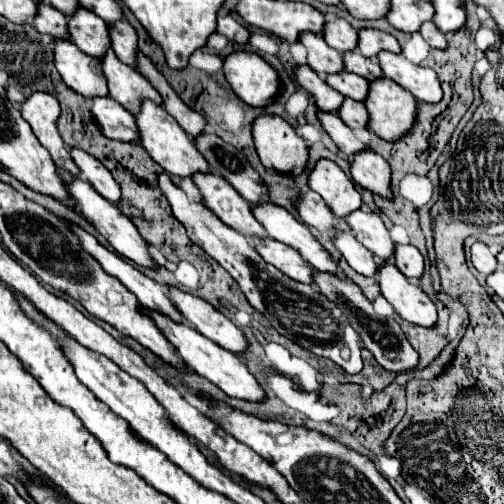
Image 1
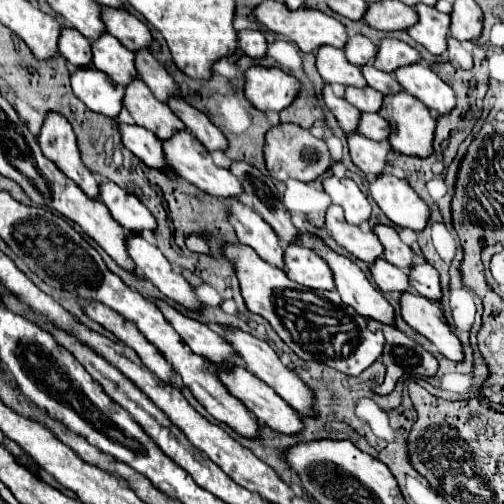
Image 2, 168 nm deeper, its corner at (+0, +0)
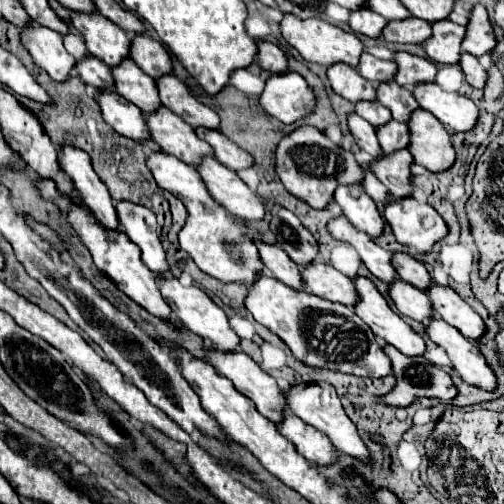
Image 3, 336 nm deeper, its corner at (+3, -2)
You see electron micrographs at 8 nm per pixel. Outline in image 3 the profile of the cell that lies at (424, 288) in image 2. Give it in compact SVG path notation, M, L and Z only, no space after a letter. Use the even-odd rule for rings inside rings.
M433 284L427 294L433 302L433 308L447 324L455 326L465 338L479 342L479 338L487 330L485 322L465 300L461 300L457 296L457 292L453 292L451 288L443 288L439 284Z

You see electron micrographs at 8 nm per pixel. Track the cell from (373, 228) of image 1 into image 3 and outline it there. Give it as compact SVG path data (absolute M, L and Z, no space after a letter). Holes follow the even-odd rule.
M401 252L393 254L393 266L395 266L399 278L409 282L411 286L415 286L419 290L425 290L425 292L433 286L433 280L431 280L425 264L411 258L409 254L401 254Z

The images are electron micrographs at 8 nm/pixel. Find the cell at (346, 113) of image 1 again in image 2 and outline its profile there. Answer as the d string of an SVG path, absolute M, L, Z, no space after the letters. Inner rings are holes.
M362 112L360 120L358 120L358 132L364 134L366 138L370 138L370 140L384 140L390 134L390 126L378 114Z

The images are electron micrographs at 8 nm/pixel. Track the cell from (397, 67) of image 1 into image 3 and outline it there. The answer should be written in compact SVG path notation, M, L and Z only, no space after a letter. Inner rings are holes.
M417 84L413 94L419 106L437 116L449 132L465 132L477 126L479 110L467 96L445 92L439 84Z

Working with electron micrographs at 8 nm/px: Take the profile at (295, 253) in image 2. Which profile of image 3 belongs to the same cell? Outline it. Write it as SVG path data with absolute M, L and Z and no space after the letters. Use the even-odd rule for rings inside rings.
M313 262L309 266L303 268L303 284L305 290L325 298L325 300L333 300L345 306L355 306L359 302L359 294L355 290L355 282L351 278L347 278L345 274L341 274L339 270L335 270L331 264L327 262Z

